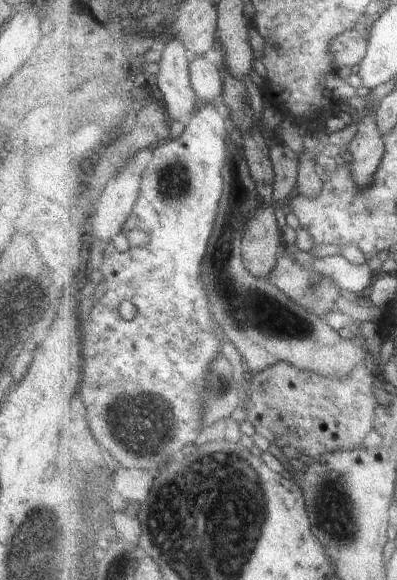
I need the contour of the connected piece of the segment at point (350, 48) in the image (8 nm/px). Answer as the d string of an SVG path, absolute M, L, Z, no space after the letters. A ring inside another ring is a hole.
M348 31L344 35L340 35L340 39L336 39L336 43L332 43L334 47L334 59L332 65L334 70L338 71L343 67L356 67L360 65L368 53L368 36L367 32L364 37L358 31Z

